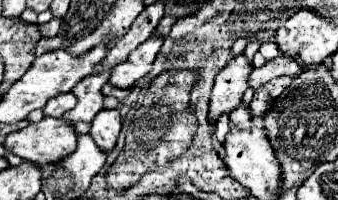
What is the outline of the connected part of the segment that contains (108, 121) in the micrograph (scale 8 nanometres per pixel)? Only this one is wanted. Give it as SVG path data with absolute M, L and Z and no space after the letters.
M104 109L100 111L90 127L90 137L94 139L94 143L104 151L110 153L118 141L120 135L120 127L122 127L122 119L120 113L116 109Z

